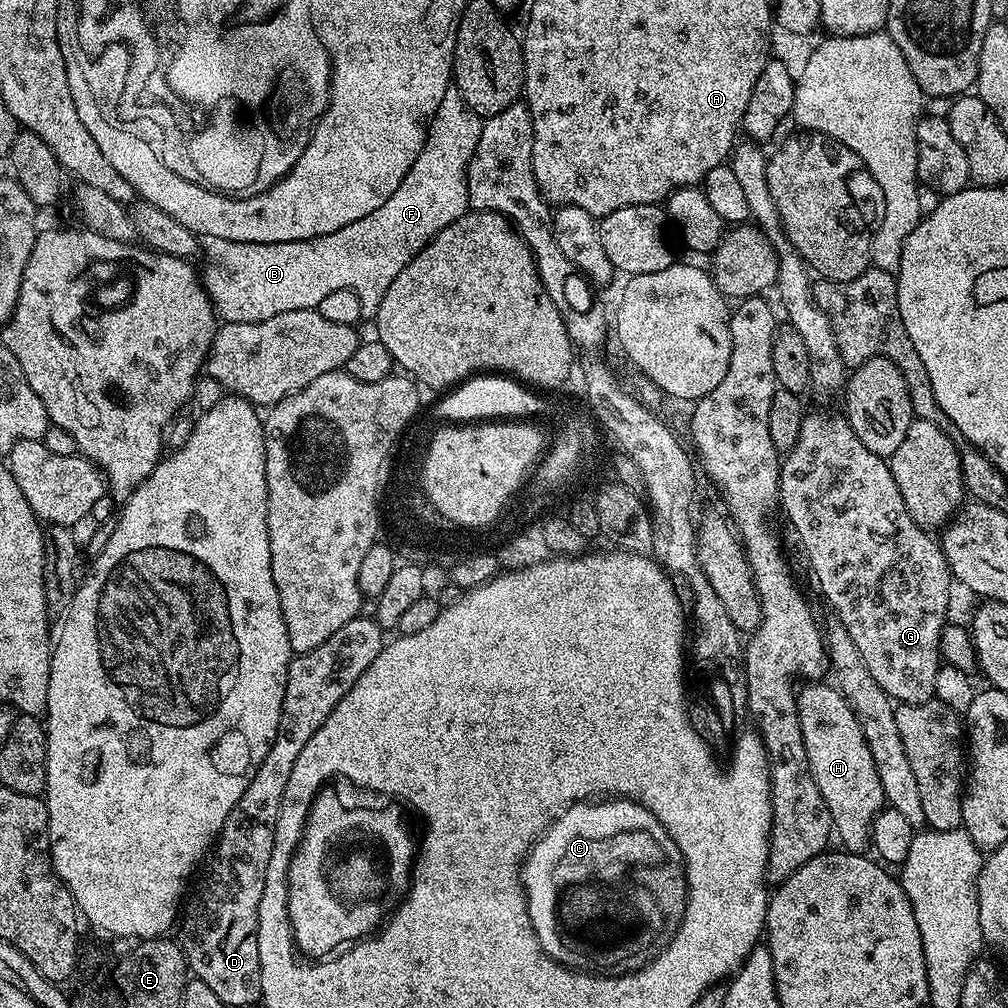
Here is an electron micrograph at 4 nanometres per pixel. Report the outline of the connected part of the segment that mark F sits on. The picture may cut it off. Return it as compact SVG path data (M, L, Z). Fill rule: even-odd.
M449 90L438 102L438 110L428 126L428 137L406 178L374 210L356 222L356 240L360 240L360 294L362 317L375 317L378 306L390 290L390 282L446 226L450 226L468 206L468 167L484 129L484 120L464 101L459 92Z

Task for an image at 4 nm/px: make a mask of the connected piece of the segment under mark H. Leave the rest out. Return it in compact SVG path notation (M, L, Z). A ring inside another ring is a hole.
M824 682L805 683L808 685L801 687L796 697L810 774L822 798L826 798L834 836L844 843L843 851L863 853L870 844L872 820L886 804L882 782L854 710L837 687L820 683Z

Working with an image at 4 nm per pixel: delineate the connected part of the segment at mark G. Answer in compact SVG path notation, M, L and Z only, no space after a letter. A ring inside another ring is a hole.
M812 411L805 415L794 446L780 466L779 507L788 515L804 547L821 594L836 611L835 619L850 634L871 677L893 701L901 705L924 704L936 695L934 678L942 663L940 635L949 619L948 599L954 577L939 539L910 518L889 461L866 450L848 425L847 415L839 415Z

